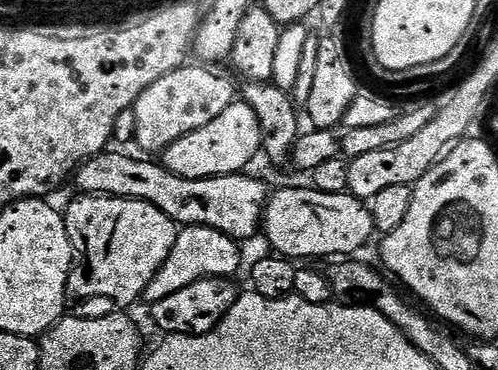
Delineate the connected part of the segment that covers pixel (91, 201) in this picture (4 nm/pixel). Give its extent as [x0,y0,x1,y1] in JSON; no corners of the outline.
[64,195,179,307]

